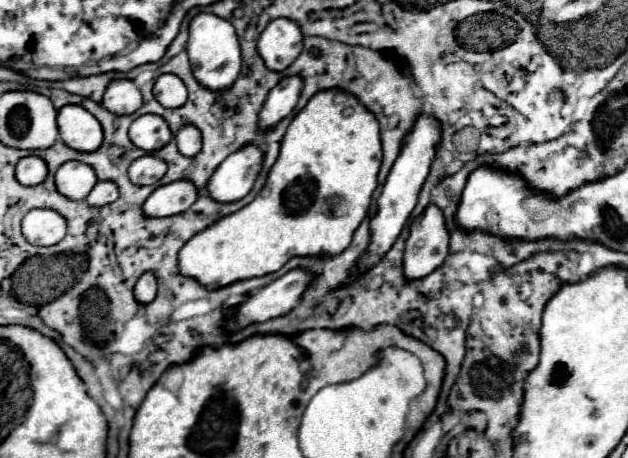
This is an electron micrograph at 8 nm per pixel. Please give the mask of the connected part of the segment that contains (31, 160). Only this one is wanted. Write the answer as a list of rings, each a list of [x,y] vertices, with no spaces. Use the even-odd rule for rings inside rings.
[[[36,155],[20,159],[16,165],[16,179],[26,187],[42,183],[42,179],[46,179],[46,163]]]

